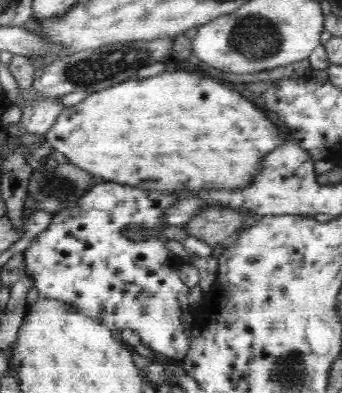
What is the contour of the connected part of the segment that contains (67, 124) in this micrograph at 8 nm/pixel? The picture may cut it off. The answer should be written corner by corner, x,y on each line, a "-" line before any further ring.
173,70
165,71
151,78
137,77
129,79
119,84
110,86
109,88
91,93
87,98
74,106
64,107
56,118
56,122
52,128
45,134
44,139
51,144
54,150
58,150
64,154
71,164
81,167
84,171
90,172
96,177
101,176
105,181
113,181
119,184
129,184
129,186
139,186
139,188
148,191
174,191
190,190
190,192
201,192
201,190
241,190
243,186
249,186
255,176
261,170
261,160
265,154
269,154
271,150
283,146
279,143
281,133
273,127
271,120
267,119
267,115
263,115
263,111
255,107
251,103
249,94
239,92
234,86
221,84
217,80
213,80
211,76
201,76
202,72
187,72

